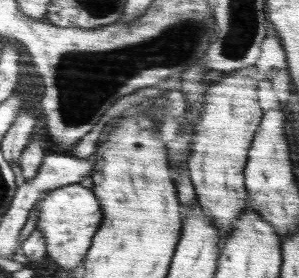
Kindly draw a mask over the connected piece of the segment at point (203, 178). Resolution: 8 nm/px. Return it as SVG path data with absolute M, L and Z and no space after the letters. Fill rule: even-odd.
M236 69L224 72L218 81L210 82L202 113L193 124L192 147L187 166L195 187L198 205L224 240L234 229L234 221L248 209L244 168L248 150L262 119L256 89L266 79L258 69Z

